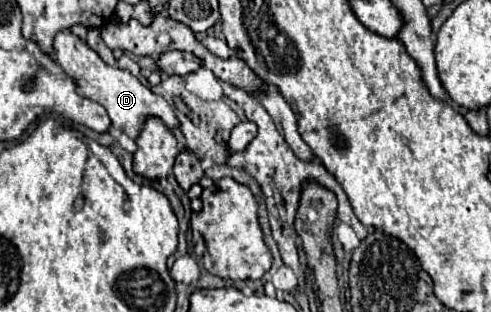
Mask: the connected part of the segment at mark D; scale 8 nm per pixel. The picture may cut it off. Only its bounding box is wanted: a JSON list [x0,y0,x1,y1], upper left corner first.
[54,30,178,138]

